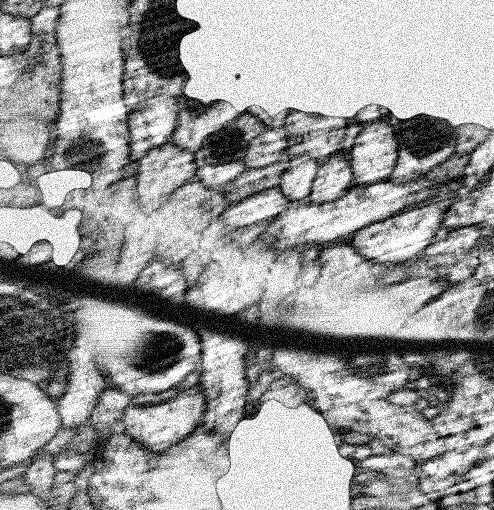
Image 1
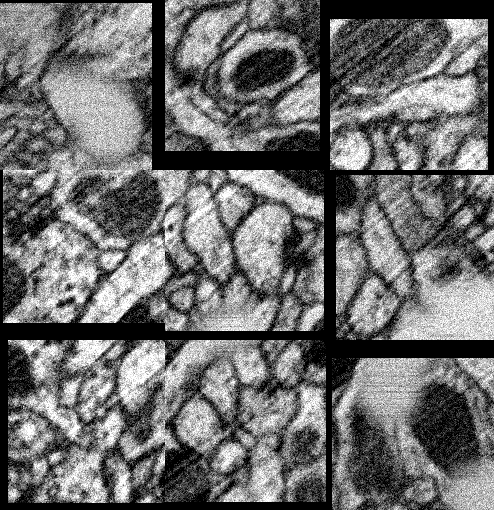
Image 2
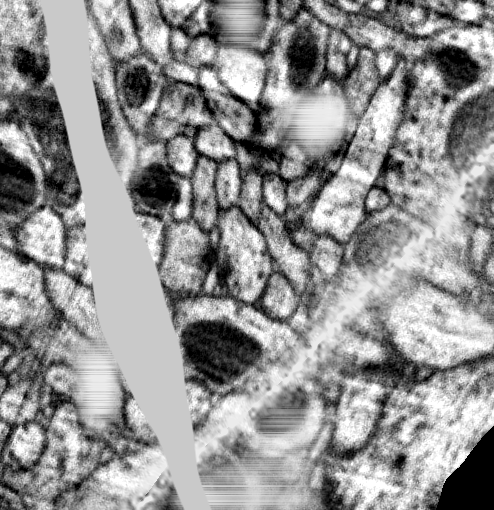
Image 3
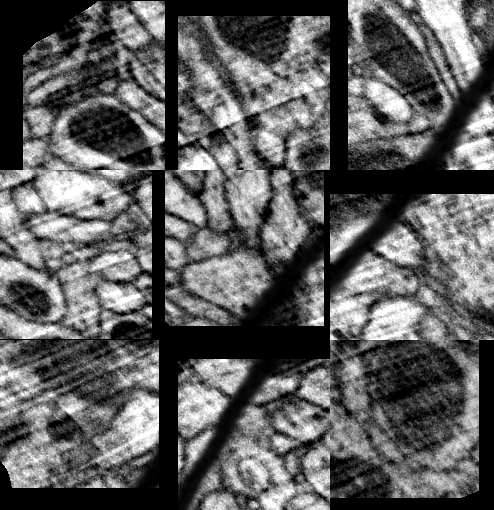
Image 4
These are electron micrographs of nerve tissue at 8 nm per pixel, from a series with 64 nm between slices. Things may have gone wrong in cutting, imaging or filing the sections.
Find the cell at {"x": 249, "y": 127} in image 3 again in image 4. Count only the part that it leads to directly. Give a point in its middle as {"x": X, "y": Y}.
{"x": 47, "y": 223}

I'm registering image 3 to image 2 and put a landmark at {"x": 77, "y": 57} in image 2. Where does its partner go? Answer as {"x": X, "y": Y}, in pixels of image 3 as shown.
{"x": 487, "y": 386}

